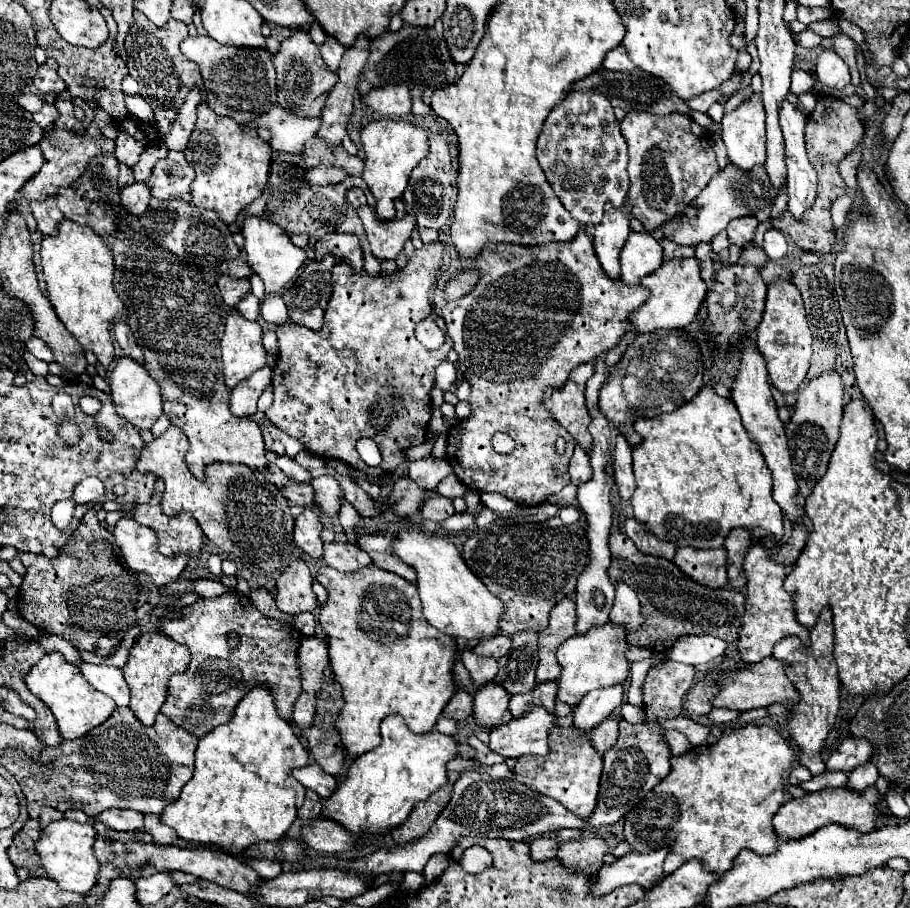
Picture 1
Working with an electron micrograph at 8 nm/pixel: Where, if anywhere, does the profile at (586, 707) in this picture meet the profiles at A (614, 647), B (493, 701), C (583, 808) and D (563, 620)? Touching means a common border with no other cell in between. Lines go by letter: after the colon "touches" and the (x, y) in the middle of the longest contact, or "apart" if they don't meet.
A: touches (595, 689)
B: apart
C: touches (580, 729)
D: apart

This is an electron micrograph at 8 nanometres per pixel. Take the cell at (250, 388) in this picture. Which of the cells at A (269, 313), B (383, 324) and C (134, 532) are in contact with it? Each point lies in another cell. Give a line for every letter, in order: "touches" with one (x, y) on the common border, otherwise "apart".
A: apart
B: touches (271, 375)
C: apart

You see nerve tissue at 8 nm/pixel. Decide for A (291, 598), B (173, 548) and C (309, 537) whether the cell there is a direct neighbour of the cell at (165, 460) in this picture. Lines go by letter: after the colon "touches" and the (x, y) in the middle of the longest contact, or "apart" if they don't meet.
A: touches (289, 563)
B: touches (177, 513)
C: touches (293, 533)

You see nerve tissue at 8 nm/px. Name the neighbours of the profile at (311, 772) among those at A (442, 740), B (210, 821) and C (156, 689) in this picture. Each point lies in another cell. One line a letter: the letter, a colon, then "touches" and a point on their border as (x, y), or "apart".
A: touches (334, 791)
B: touches (296, 778)
C: apart

